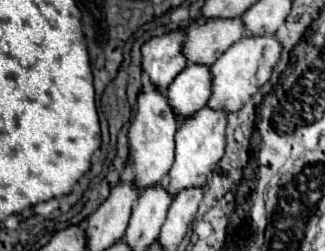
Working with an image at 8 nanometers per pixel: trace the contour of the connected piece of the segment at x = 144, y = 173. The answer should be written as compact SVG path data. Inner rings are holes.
M149 89L147 93L141 93L139 103L137 103L137 115L127 133L129 145L131 145L131 155L133 155L131 181L139 191L159 185L165 179L167 171L171 169L173 149L175 149L175 143L173 143L175 131L177 131L175 115L171 113L171 107L167 105L163 93L157 89Z

